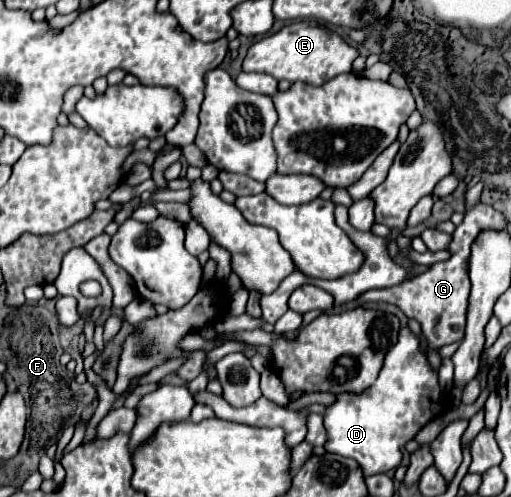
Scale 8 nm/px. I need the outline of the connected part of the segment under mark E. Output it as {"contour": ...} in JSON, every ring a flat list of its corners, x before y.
{"contour":[[302,20,284,26,280,32,266,36,248,48,248,54,242,62,244,72,266,72,276,80,288,82,306,82,306,84,324,84,330,78,350,72,358,50,346,44,340,34,318,26,314,20]]}

